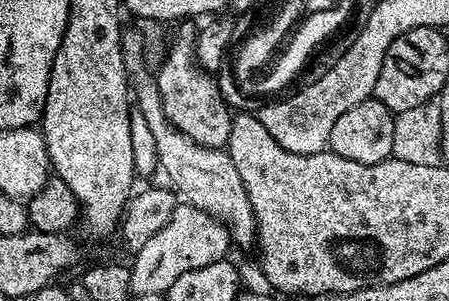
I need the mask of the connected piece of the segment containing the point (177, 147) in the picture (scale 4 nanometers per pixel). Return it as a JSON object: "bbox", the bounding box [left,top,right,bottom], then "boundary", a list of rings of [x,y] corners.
{"bbox":[123,28,257,247],"boundary":[[[131,28],[123,31],[123,59],[127,69],[127,77],[133,83],[133,102],[143,113],[143,122],[155,141],[155,154],[159,157],[159,166],[167,173],[166,181],[177,191],[184,203],[201,208],[205,213],[218,218],[228,232],[232,243],[238,246],[254,247],[257,242],[255,213],[253,204],[245,192],[245,184],[241,180],[241,172],[233,166],[233,160],[226,149],[214,146],[202,146],[189,136],[182,134],[165,116],[165,108],[161,102],[161,92],[154,77],[143,74],[143,38]]]}

